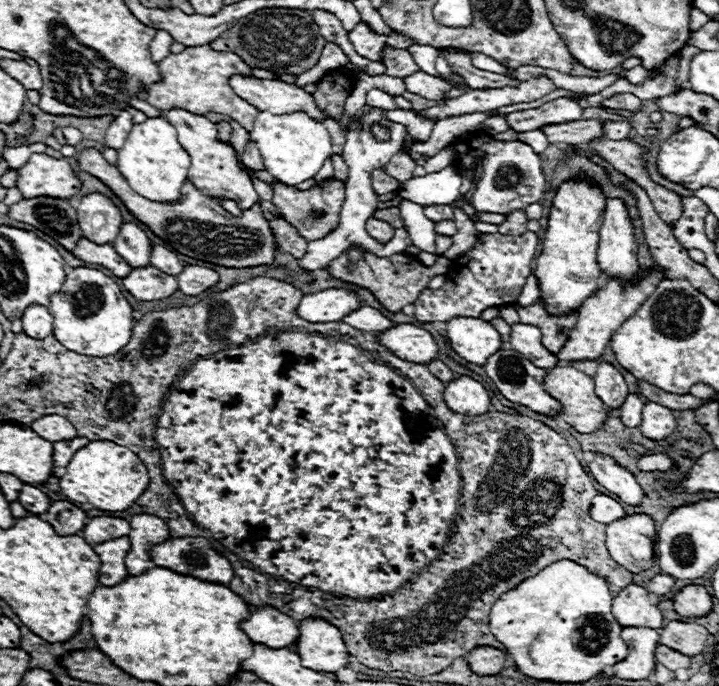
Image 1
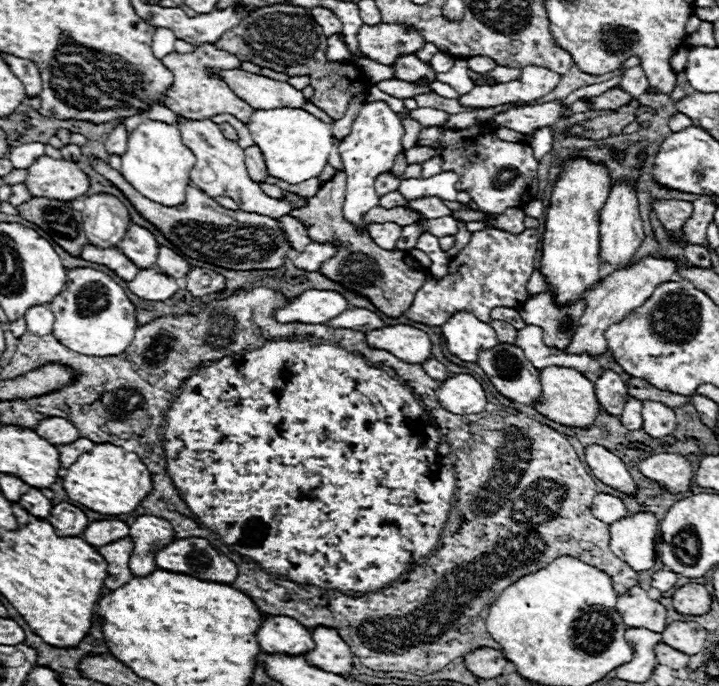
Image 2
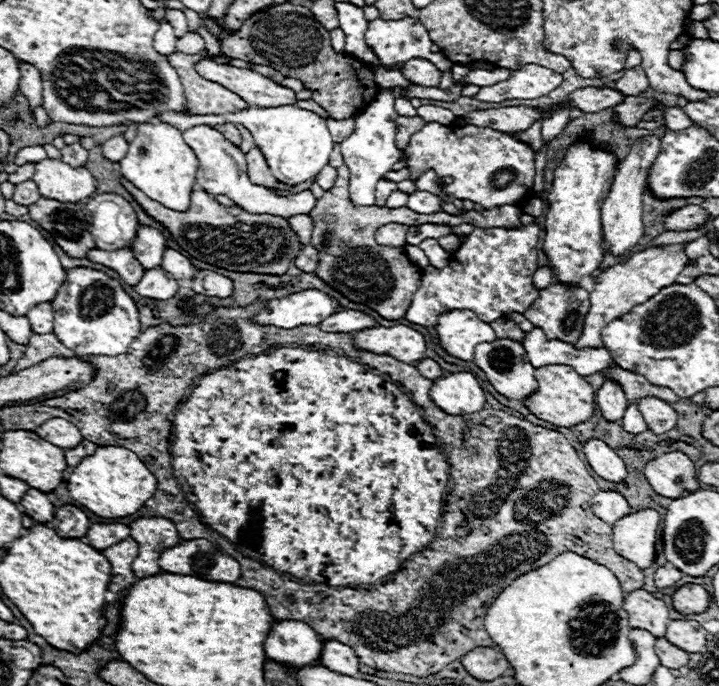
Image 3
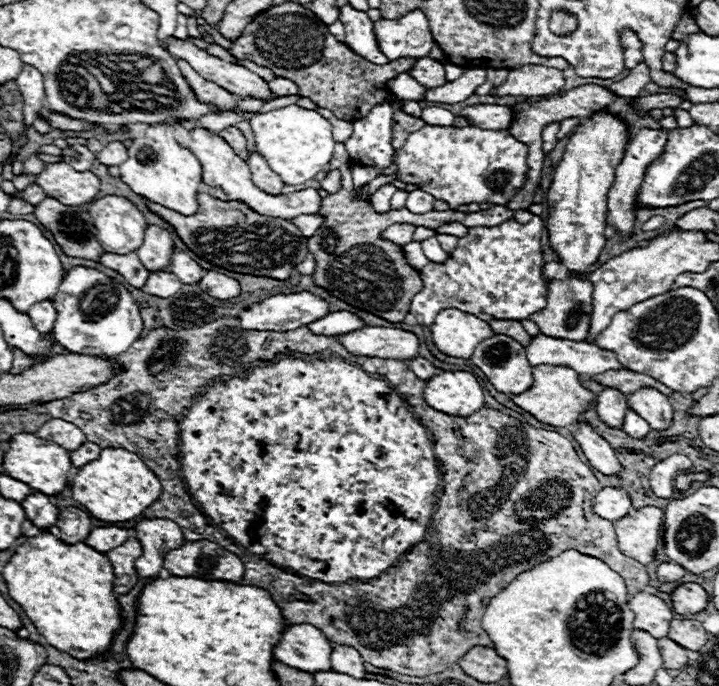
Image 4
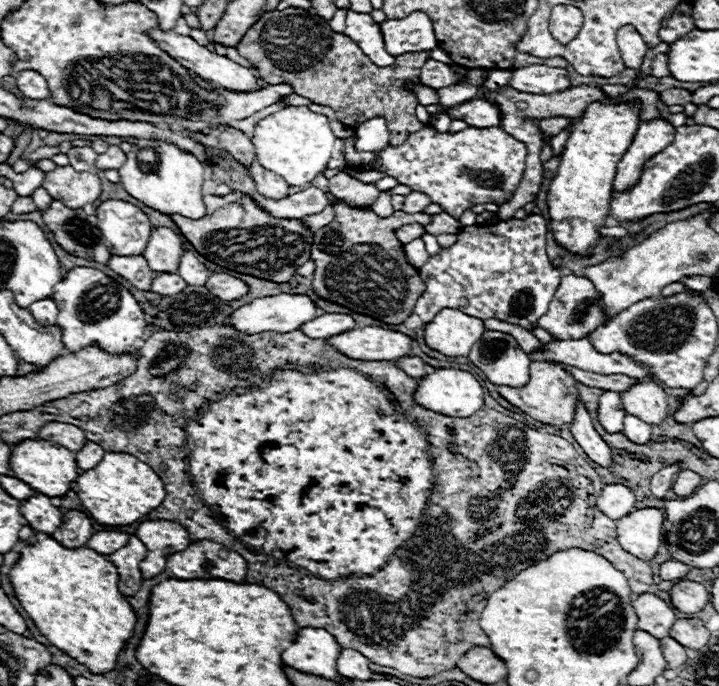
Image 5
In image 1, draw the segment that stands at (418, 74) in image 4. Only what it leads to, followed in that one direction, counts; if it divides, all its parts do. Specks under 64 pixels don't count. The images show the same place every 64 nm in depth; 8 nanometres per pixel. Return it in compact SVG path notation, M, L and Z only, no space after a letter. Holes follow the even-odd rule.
M384 48L384 58L380 62L386 66L386 74L394 76L394 78L404 78L404 76L410 76L420 70L406 50Z

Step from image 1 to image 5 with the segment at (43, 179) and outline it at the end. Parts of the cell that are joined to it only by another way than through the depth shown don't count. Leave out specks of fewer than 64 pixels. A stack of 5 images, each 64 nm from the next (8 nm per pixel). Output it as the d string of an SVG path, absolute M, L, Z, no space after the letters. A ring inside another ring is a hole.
M56 166L46 172L42 188L64 206L82 208L92 204L102 194L102 182L94 172L76 172L72 166Z

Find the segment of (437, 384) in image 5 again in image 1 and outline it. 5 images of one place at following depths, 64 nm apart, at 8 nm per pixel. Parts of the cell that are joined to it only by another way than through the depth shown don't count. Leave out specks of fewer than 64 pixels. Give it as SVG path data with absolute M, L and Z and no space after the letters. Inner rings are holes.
M460 376L446 384L444 402L450 410L468 416L486 414L490 408L490 396L486 388L468 376Z

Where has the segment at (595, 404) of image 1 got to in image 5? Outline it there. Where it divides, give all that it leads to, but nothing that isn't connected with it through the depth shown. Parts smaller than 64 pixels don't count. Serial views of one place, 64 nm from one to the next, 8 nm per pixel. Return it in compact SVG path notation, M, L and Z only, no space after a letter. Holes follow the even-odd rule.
M532 362L530 364L530 382L524 388L508 388L508 386L498 386L498 392L516 408L522 412L530 414L534 420L550 426L562 426L562 424L572 424L574 420L574 410L580 400L576 380L572 374L562 370L556 364L548 362Z

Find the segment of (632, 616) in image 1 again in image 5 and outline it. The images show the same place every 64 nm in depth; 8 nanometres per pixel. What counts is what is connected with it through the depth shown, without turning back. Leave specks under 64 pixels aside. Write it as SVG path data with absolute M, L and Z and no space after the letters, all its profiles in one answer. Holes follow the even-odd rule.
M640 594L632 600L632 608L638 614L638 628L656 636L664 638L674 624L674 608L670 608L662 598L654 594Z

